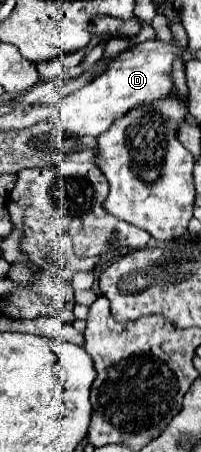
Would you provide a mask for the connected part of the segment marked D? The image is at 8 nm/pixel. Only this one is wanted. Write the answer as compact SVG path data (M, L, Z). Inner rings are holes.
M146 40L130 52L122 52L110 68L98 76L92 84L60 100L62 132L74 138L96 138L110 128L110 124L132 108L150 104L158 98L170 96L176 88L172 84L172 58L180 50L174 44L164 44L162 40Z

